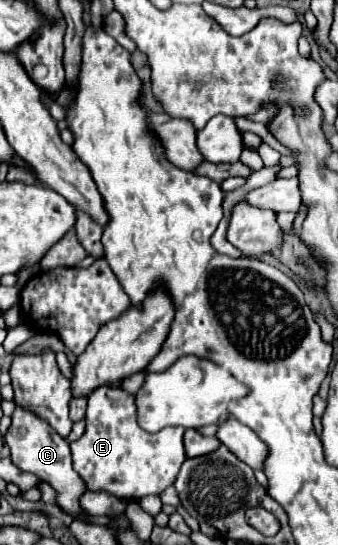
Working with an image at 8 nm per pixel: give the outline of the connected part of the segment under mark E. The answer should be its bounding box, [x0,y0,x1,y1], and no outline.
[71,387,185,501]

